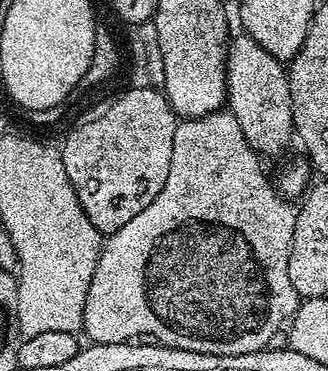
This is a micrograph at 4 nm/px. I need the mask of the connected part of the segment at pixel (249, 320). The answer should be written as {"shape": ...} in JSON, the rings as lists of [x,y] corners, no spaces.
{"shape":[[[230,112],[207,114],[204,118],[188,118],[176,125],[173,136],[173,160],[169,164],[169,180],[165,180],[165,188],[157,192],[157,200],[153,200],[153,204],[149,204],[145,212],[137,212],[137,216],[133,216],[133,220],[129,220],[125,228],[106,239],[106,248],[100,249],[99,263],[93,272],[93,280],[83,309],[82,333],[88,334],[91,337],[88,339],[92,343],[130,342],[140,336],[150,336],[156,343],[176,346],[182,350],[203,352],[208,349],[207,342],[224,342],[225,345],[231,346],[229,350],[232,355],[259,354],[262,346],[270,343],[273,334],[281,329],[284,323],[294,318],[301,299],[289,280],[289,256],[297,210],[279,193],[272,179],[270,182],[263,175],[263,166],[259,161],[260,155],[247,143],[241,132],[241,124],[237,124]]]}

